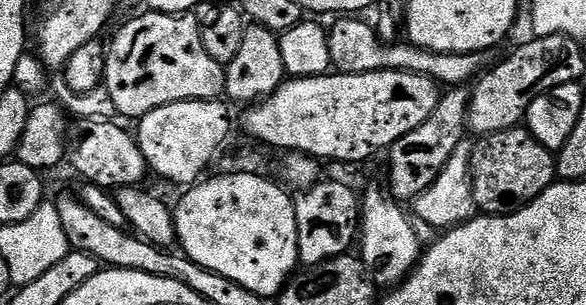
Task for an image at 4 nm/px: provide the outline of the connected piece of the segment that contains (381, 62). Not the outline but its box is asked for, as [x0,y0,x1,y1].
[328,18,491,86]

